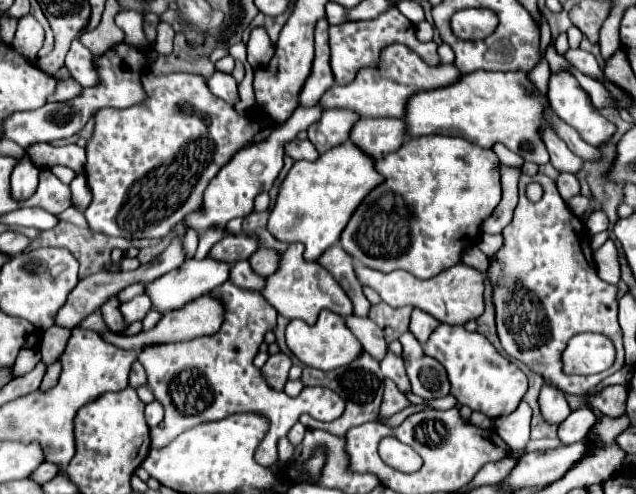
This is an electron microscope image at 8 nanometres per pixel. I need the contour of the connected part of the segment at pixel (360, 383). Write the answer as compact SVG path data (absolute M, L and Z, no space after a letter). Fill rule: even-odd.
M362 353L362 357L358 357L358 361L354 361L354 365L348 365L348 367L342 367L342 369L334 369L330 373L322 373L318 369L304 367L300 381L304 385L328 387L328 389L336 391L346 401L346 411L336 421L322 423L322 421L312 419L310 415L300 417L300 423L304 427L308 427L308 429L322 429L322 431L328 431L328 433L332 433L336 437L344 437L348 429L352 429L356 425L362 425L366 421L378 421L380 419L378 415L380 415L380 405L382 405L382 381L384 381L384 377L382 377L378 361L374 361L374 357L370 357L368 353Z

